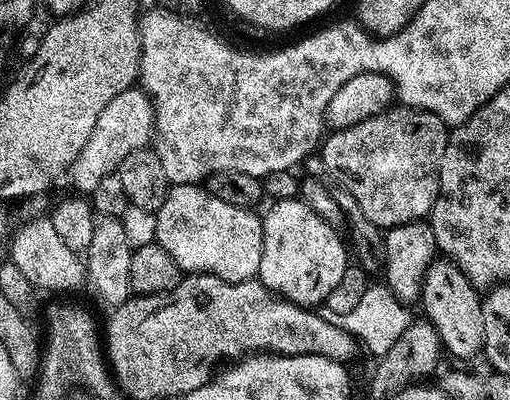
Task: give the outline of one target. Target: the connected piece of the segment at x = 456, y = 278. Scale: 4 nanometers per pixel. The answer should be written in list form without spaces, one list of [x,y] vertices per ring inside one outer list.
[[[436,261],[429,265],[423,282],[421,308],[427,314],[424,315],[426,322],[432,323],[437,329],[444,352],[448,356],[451,354],[459,359],[471,359],[482,352],[485,337],[484,304],[480,292],[467,280],[465,273],[459,271],[457,264]]]

